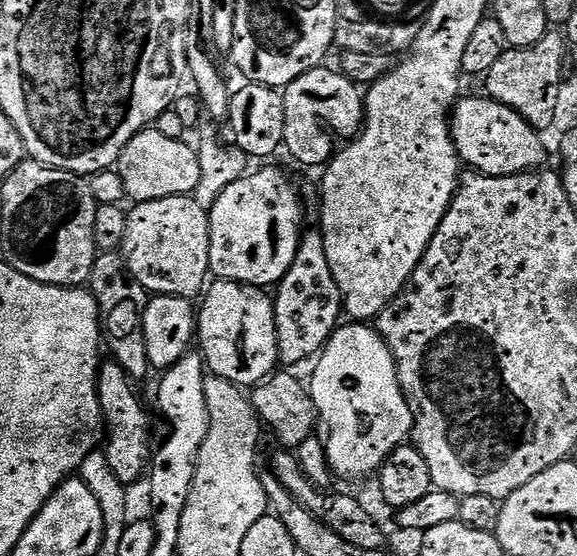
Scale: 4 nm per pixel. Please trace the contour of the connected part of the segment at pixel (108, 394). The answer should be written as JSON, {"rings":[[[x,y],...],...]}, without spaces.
{"rings":[[[107,361],[100,366],[97,377],[97,397],[101,401],[103,418],[109,428],[109,442],[106,444],[105,452],[110,469],[113,469],[124,485],[131,485],[139,478],[140,482],[148,474],[153,454],[151,419],[147,416],[138,393],[131,386],[133,386],[133,380],[117,362]]]}

